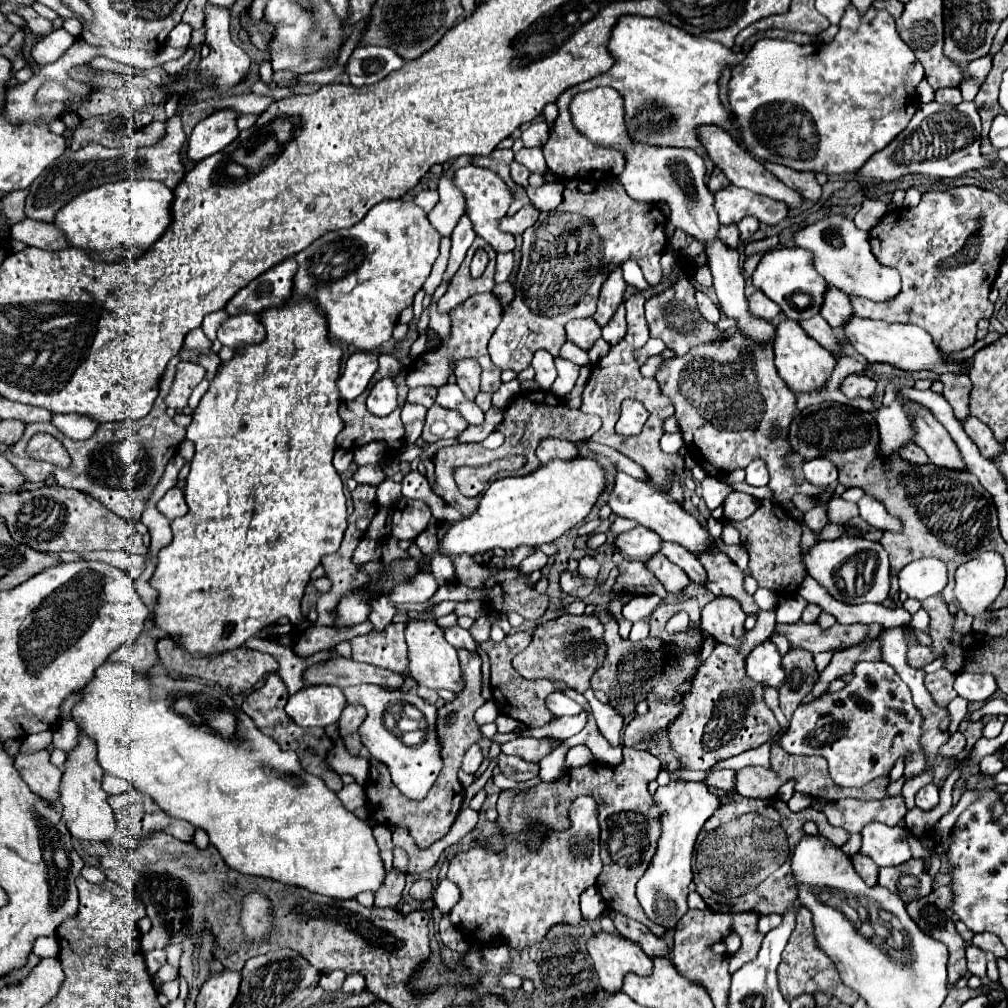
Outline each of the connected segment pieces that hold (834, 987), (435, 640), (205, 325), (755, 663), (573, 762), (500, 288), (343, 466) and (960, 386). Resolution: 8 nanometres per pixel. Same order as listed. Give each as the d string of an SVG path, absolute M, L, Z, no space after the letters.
M800 908L796 916L796 928L790 936L788 946L782 952L782 962L778 966L778 984L780 984L780 992L786 998L786 1002L792 1002L800 994L816 994L816 992L832 994L844 1004L854 1004L858 1000L858 994L854 994L854 990L842 984L834 962L826 954L822 954L822 950L818 950L818 942L814 938L812 914L806 908Z
M410 620L406 626L406 642L408 642L408 658L410 658L410 676L414 676L418 684L434 690L446 688L446 690L452 690L454 694L462 692L464 678L458 664L456 648L444 640L444 632L442 628L436 626L436 622Z
M226 310L212 312L212 314L208 314L208 316L204 318L204 322L202 322L202 330L204 330L204 334L206 334L210 340L216 340L216 330L218 330L218 326L222 324L224 318L228 318Z
M768 640L768 642L756 646L750 652L750 656L746 658L746 672L756 682L780 688L786 678L786 672L784 672L782 656L780 656L776 644L772 644Z
M572 746L566 752L566 766L568 768L572 768L572 766L584 766L584 764L590 762L590 758L592 758L592 752L586 746Z
M508 282L496 284L496 288L492 290L492 294L502 302L502 308L506 308L514 300L514 286L508 284Z
M338 448L336 450L336 454L334 454L334 468L342 474L344 470L348 470L348 466L352 464L352 450L342 450L342 448Z
M944 374L944 376L940 376L940 382L944 384L944 398L952 406L954 416L960 422L966 420L966 416L970 416L970 410L968 410L968 396L972 390L970 378L966 374L960 374L960 376Z

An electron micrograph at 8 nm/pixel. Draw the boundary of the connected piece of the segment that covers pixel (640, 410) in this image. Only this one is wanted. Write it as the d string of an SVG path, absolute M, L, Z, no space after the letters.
M626 400L621 406L621 414L616 424L616 432L622 436L630 434L640 434L644 422L648 419L648 410L636 402L636 400Z

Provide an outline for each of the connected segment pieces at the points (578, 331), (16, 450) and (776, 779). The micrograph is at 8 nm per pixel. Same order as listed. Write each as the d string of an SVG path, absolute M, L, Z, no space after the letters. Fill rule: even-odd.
M592 318L572 320L566 324L566 338L582 350L590 350L592 344L600 338L600 330L602 328Z
M172 358L168 362L168 368L162 376L162 382L160 382L160 396L158 400L154 402L154 408L150 410L150 414L146 416L146 428L154 428L154 436L152 438L142 438L138 436L138 430L140 426L134 424L134 422L110 422L110 424L102 424L98 428L98 432L84 440L84 442L78 442L78 440L72 440L72 438L66 438L62 432L58 432L58 428L54 428L50 422L44 422L44 424L30 424L22 436L22 440L18 444L12 446L12 450L4 452L4 456L30 480L30 482L44 482L48 478L50 472L56 474L56 484L60 484L62 488L74 488L74 490L80 490L84 494L90 494L92 498L100 500L108 510L112 510L114 514L118 514L120 518L124 518L126 522L130 524L136 524L140 522L140 516L144 512L144 502L150 498L152 490L156 488L156 484L160 482L162 474L164 474L164 468L168 464L168 460L176 454L176 448L178 444L186 438L186 430L176 426L174 420L166 414L166 394L170 392L170 386L172 386L172 380L174 380L174 374L176 374L176 364L180 360L178 358ZM36 432L48 432L52 436L56 436L62 444L66 444L66 450L72 458L72 464L70 468L58 468L54 464L44 464L40 460L34 460L26 454L26 446L28 446L28 440L36 434Z
M775 738L771 743L770 749L770 768L758 768L758 766L746 766L742 770L738 770L738 780L736 780L736 790L753 799L770 799L774 798L780 790L782 784L786 784L788 780L796 780L794 790L802 792L806 796L812 798L824 798L824 800L840 800L840 798L860 798L860 800L882 800L888 798L888 784L890 784L890 776L882 776L878 780L872 780L870 784L866 784L864 788L842 788L836 786L828 774L826 768L826 760L821 756L798 756L788 754L778 744L778 738Z

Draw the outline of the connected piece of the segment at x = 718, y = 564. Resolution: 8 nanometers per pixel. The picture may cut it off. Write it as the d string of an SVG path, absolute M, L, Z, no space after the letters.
M720 550L710 554L702 554L702 566L708 572L708 586L714 596L728 596L736 598L746 614L758 614L758 606L754 596L744 590L744 572Z

